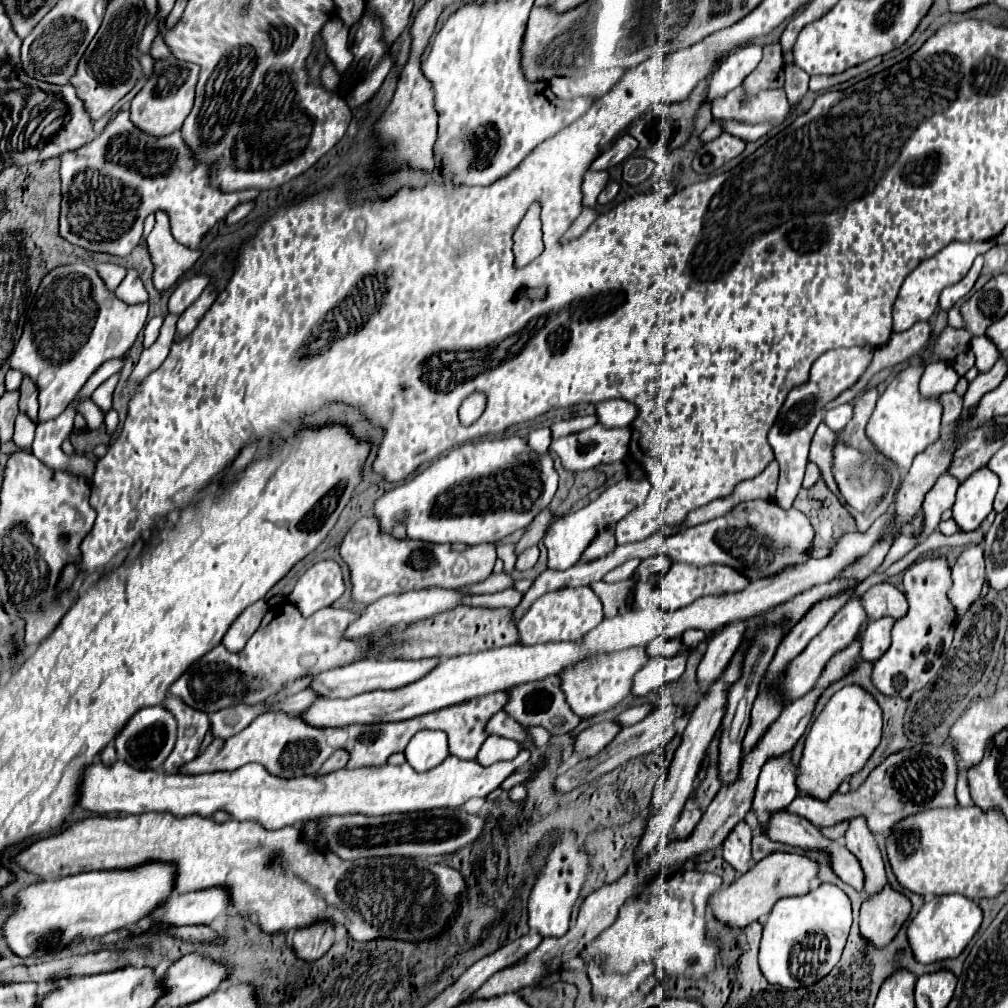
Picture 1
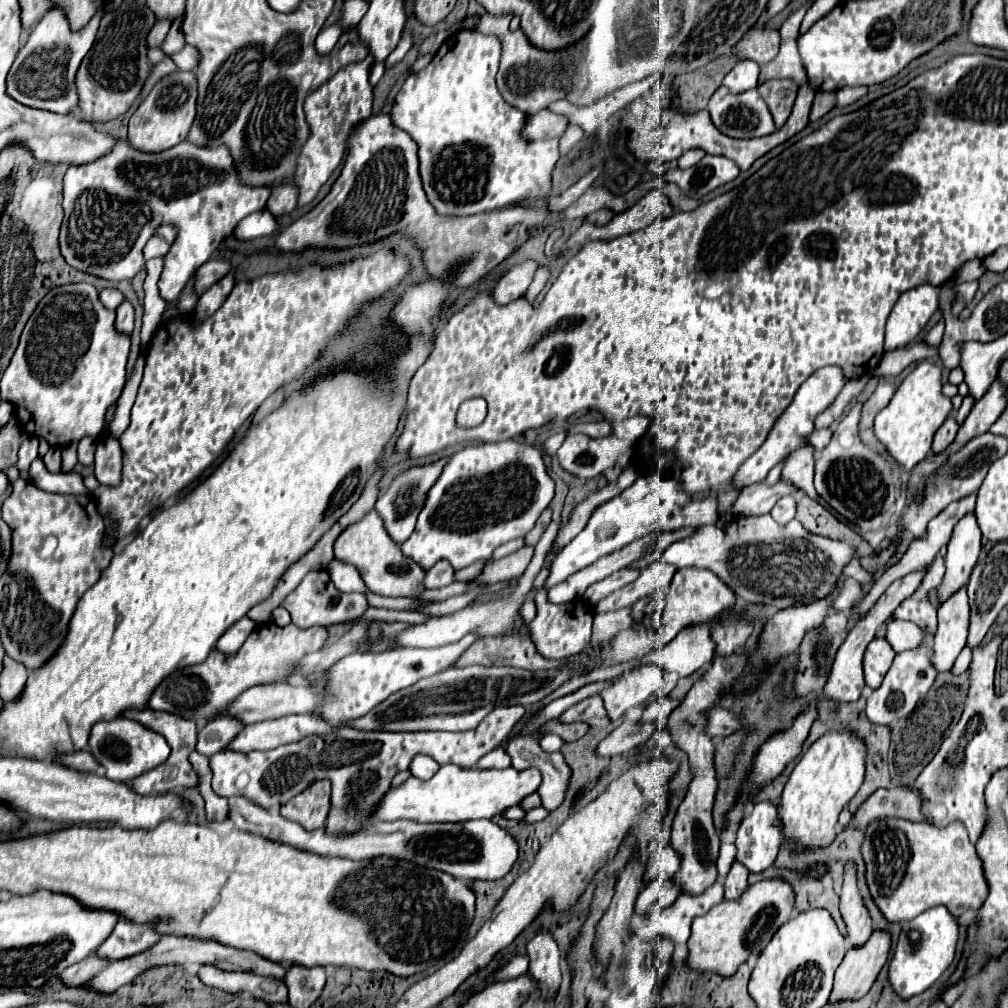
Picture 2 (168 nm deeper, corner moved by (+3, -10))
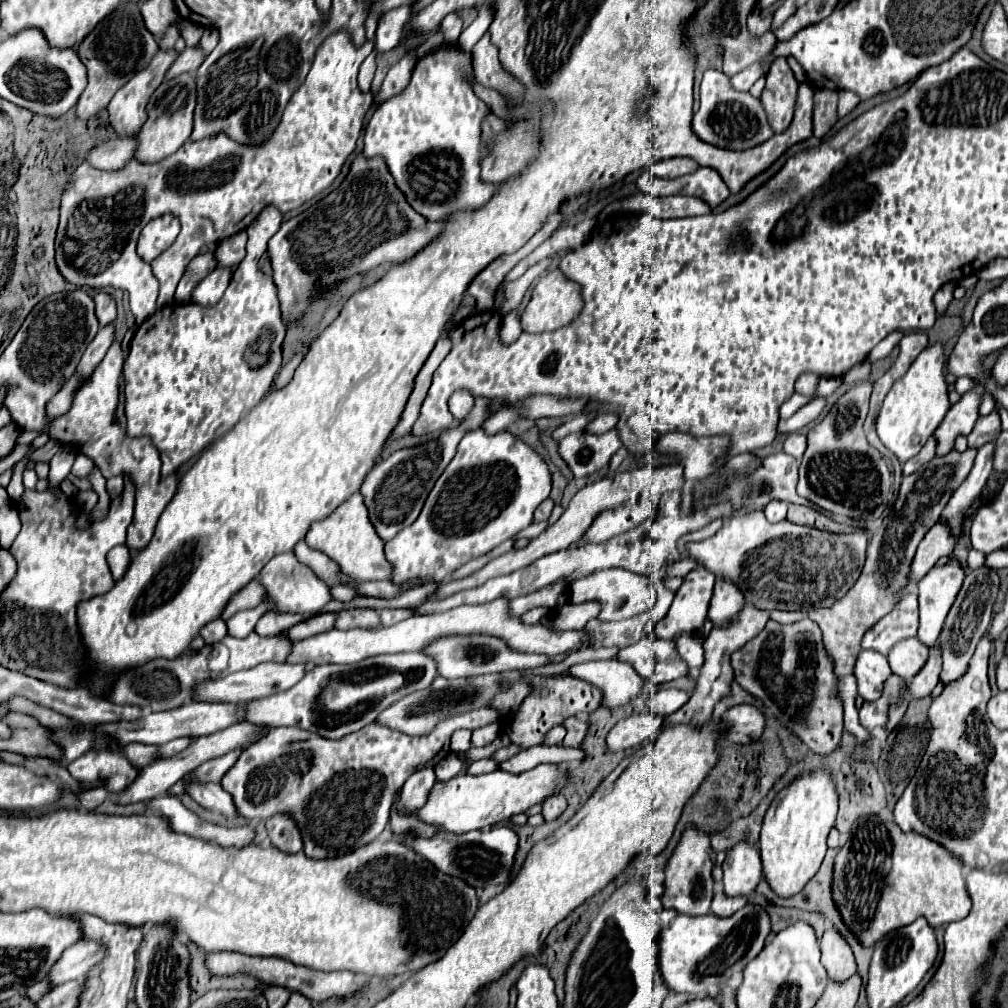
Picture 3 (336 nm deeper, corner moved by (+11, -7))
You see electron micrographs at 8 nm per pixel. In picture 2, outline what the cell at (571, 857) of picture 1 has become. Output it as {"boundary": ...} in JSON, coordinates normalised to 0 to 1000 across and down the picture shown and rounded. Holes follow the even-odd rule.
{"boundary":[[[535,921],[535,925],[523,937],[525,946],[525,966],[535,972],[535,980],[545,990],[553,984],[557,976],[557,944],[549,927],[543,921]]]}

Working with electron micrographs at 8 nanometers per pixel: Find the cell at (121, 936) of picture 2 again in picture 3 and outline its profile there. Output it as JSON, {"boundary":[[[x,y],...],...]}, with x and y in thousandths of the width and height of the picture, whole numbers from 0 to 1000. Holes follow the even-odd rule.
{"boundary":[[[76,934],[72,939],[64,941],[59,953],[49,961],[45,971],[51,979],[72,971],[80,971],[84,969],[84,965],[88,965],[94,955],[98,955],[102,945],[102,939],[94,934]]]}

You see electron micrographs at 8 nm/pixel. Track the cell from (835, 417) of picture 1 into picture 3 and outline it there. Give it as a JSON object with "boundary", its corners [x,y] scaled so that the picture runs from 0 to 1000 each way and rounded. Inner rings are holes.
{"boundary":[[[785,430],[785,432],[781,432],[781,436],[777,439],[777,447],[793,457],[795,451],[799,449],[799,432],[797,430]]]}

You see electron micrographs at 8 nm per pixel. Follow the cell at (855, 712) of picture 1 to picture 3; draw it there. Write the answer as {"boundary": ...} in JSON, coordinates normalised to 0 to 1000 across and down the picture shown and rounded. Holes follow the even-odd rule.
{"boundary":[[[811,763],[795,769],[767,793],[755,822],[753,846],[757,870],[773,890],[791,888],[813,864],[820,844],[820,828],[830,809],[830,787],[820,765]]]}

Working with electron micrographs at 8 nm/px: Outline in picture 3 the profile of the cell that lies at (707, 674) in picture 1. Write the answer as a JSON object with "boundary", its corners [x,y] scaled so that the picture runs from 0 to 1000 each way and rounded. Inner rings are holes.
{"boundary":[[[711,572],[709,582],[707,582],[707,594],[703,600],[703,614],[707,620],[719,620],[725,618],[725,614],[735,606],[739,594],[731,580],[723,574]]]}

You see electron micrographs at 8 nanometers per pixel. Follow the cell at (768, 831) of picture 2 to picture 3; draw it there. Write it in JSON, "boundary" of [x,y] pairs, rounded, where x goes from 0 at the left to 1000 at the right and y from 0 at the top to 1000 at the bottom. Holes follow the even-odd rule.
{"boundary":[[[735,834],[717,856],[717,886],[723,890],[743,888],[755,874],[755,850],[749,838]]]}

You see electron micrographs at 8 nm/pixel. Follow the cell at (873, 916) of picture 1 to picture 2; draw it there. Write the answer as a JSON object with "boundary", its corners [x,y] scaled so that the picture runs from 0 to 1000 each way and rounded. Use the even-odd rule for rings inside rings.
{"boundary":[[[866,923],[864,931],[850,938],[842,940],[836,954],[828,964],[828,976],[822,992],[840,992],[854,990],[866,978],[870,966],[880,954],[884,942],[884,927],[880,923]]]}

